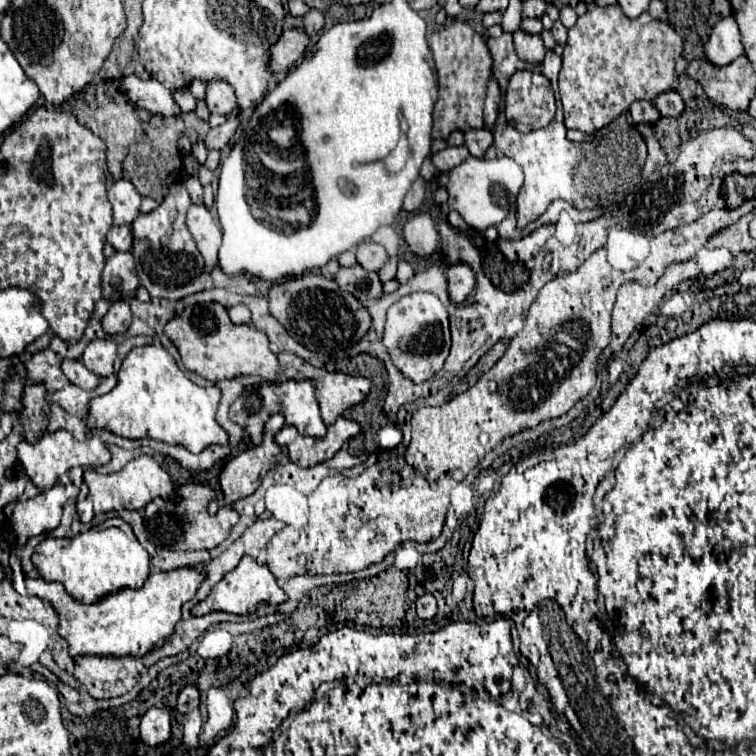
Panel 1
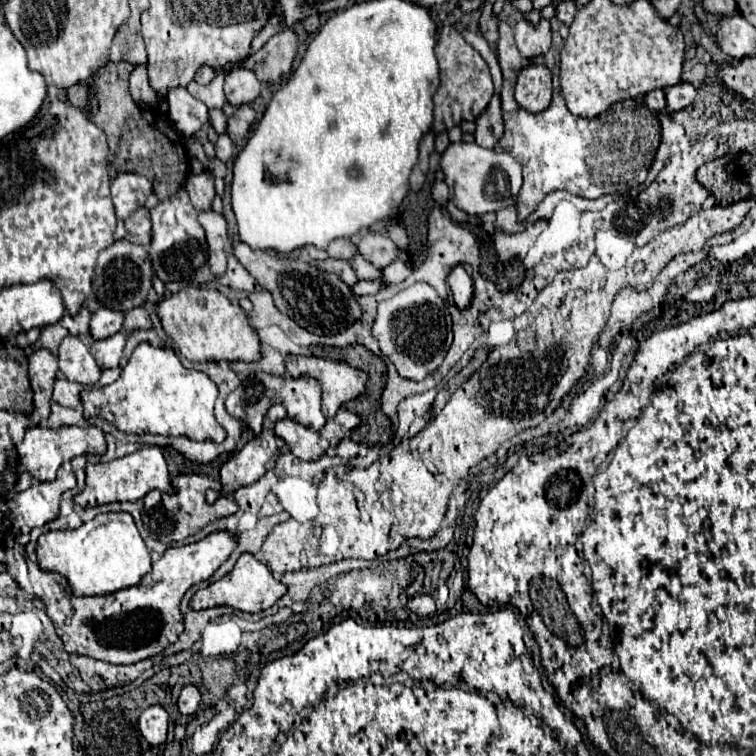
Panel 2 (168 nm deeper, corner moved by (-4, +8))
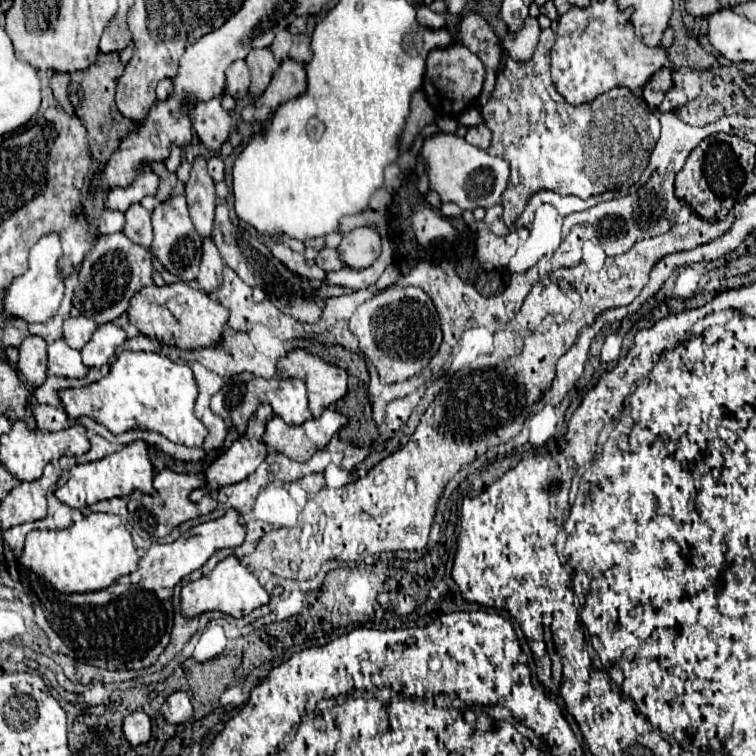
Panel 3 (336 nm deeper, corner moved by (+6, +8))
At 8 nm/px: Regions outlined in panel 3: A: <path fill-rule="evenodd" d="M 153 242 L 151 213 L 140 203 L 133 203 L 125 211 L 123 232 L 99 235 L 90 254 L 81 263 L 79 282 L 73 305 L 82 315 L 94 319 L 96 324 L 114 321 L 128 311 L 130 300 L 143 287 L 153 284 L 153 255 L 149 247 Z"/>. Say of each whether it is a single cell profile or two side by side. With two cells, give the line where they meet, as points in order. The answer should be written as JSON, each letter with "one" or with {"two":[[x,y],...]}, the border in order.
{"A":{"two":[[123,231],[127,238],[148,249]]}}

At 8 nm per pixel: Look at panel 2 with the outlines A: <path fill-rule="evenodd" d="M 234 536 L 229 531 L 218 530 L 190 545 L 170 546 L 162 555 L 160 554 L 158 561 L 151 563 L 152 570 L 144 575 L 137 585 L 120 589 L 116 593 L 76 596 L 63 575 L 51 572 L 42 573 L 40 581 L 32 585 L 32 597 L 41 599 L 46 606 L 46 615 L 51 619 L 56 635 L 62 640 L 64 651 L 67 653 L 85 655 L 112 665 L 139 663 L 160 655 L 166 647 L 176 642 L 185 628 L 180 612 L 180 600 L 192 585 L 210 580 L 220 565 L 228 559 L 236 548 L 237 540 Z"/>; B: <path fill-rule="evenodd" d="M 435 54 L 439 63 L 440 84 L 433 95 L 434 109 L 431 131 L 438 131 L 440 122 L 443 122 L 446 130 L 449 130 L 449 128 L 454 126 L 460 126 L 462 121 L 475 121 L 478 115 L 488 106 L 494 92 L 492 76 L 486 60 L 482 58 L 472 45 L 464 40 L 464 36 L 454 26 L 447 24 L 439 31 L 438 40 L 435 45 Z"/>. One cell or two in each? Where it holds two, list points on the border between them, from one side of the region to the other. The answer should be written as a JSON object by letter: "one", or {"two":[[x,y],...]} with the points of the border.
{"A":"one","B":"one"}

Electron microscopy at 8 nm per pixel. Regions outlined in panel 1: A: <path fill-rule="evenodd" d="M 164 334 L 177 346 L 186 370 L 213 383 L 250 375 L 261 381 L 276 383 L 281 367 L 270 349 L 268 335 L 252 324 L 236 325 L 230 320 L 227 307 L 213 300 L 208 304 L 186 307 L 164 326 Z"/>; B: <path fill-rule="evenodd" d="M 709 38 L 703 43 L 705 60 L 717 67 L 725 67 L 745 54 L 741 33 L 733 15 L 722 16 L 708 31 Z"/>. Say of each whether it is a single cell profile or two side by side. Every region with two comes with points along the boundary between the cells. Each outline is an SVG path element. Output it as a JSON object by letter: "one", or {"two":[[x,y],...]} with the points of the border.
{"A":"one","B":"one"}

